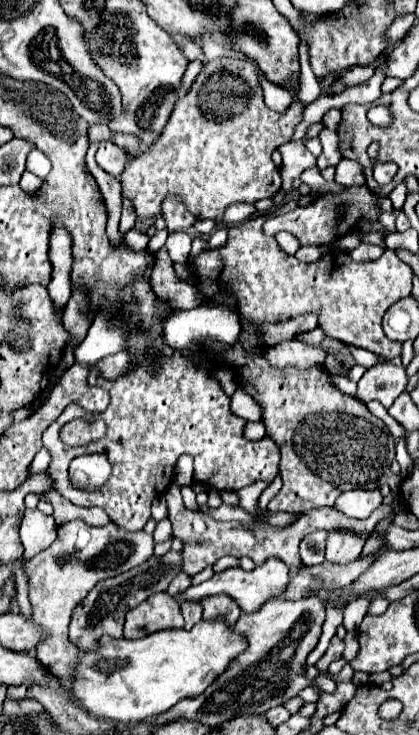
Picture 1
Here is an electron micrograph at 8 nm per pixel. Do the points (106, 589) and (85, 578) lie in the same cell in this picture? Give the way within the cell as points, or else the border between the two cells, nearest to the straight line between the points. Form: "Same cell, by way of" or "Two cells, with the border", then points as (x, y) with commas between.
Two cells, with the border (71, 616), (77, 604), (87, 596), (97, 582), (105, 578), (118, 576), (138, 566)

